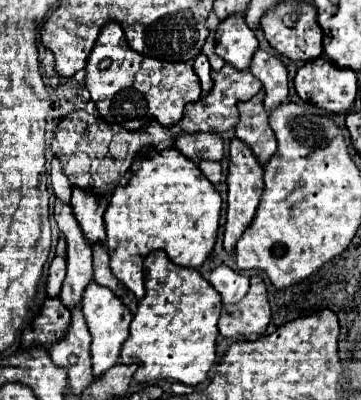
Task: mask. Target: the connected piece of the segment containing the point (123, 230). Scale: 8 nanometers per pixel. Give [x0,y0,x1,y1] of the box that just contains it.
[105,150,221,298]

